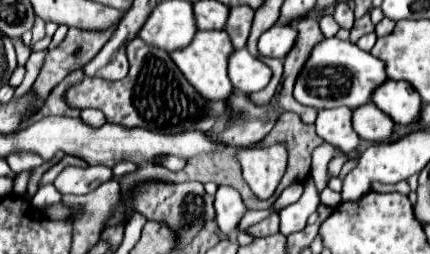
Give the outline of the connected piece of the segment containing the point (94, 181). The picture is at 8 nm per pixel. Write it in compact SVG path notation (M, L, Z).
M95 164L87 168L69 166L59 174L59 192L61 194L89 194L111 178L115 178L113 170L103 164Z

